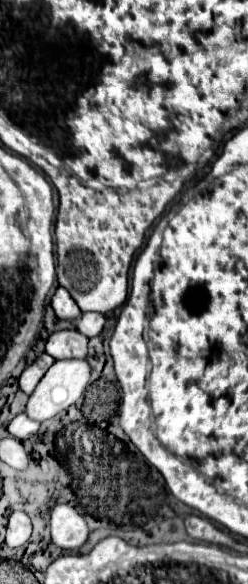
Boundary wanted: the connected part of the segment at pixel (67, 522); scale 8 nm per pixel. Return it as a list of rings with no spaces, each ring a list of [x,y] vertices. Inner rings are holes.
[[[57,504],[51,510],[51,538],[53,544],[65,550],[79,550],[89,536],[87,522],[69,504]]]

